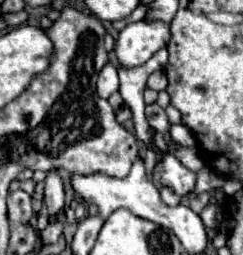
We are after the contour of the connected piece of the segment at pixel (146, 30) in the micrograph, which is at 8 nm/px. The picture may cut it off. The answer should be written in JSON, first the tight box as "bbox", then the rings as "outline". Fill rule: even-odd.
{"bbox":[114,21,170,69],"outline":[[[136,21],[120,31],[114,53],[120,67],[132,69],[146,63],[158,49],[166,47],[168,41],[170,29],[162,25],[162,21]]]}

